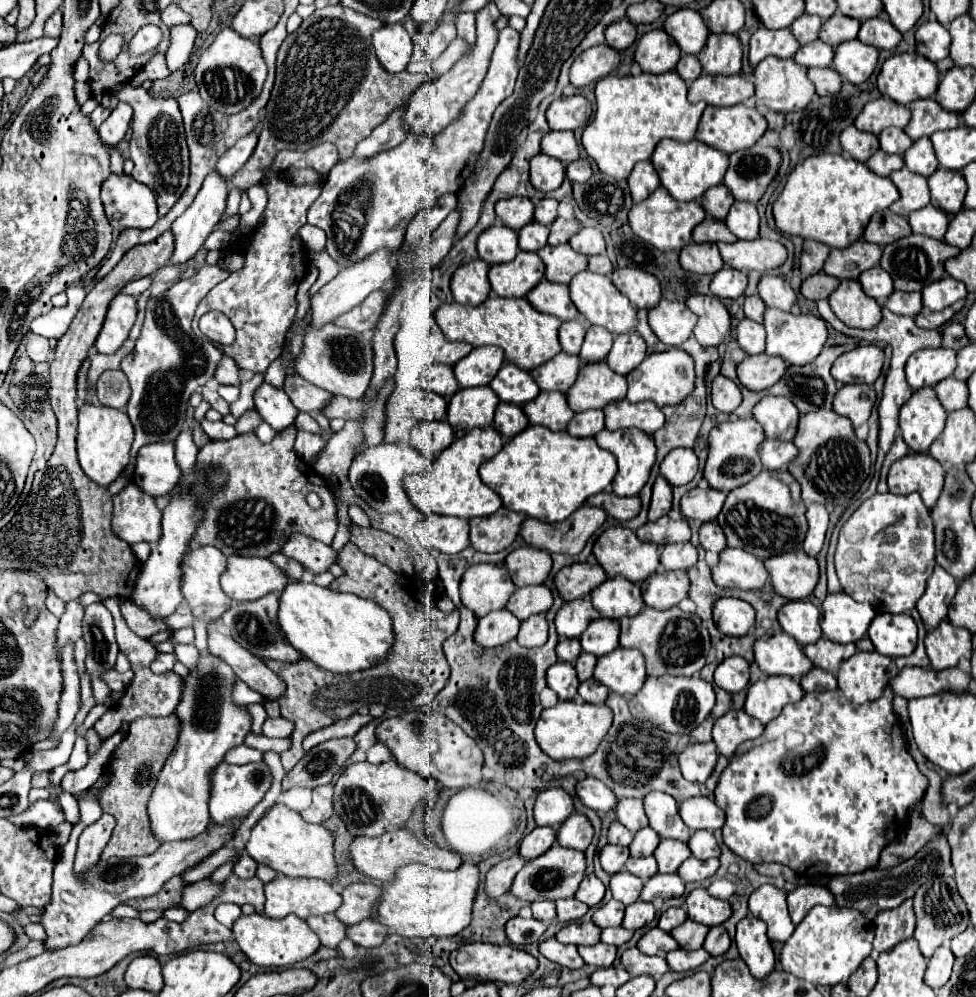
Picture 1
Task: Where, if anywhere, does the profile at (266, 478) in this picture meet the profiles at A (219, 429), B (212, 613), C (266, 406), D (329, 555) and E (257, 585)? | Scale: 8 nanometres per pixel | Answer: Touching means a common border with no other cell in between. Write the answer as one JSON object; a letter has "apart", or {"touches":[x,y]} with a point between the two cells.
{"A":{"touches":[224,439]},"B":{"touches":[213,546]},"C":{"touches":[285,429]},"D":{"touches":[307,536]},"E":{"touches":[248,556]}}

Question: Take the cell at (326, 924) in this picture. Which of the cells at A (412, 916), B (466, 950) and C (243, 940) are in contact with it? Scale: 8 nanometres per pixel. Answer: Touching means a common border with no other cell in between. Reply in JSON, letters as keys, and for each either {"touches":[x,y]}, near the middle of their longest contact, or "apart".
{"A":"apart","B":"apart","C":{"touches":[313,932]}}

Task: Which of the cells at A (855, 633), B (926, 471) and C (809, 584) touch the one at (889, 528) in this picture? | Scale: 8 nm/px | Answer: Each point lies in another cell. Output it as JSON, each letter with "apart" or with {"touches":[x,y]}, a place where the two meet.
{"A":{"touches":[860,602]},"B":{"touches":[911,493]},"C":"apart"}

